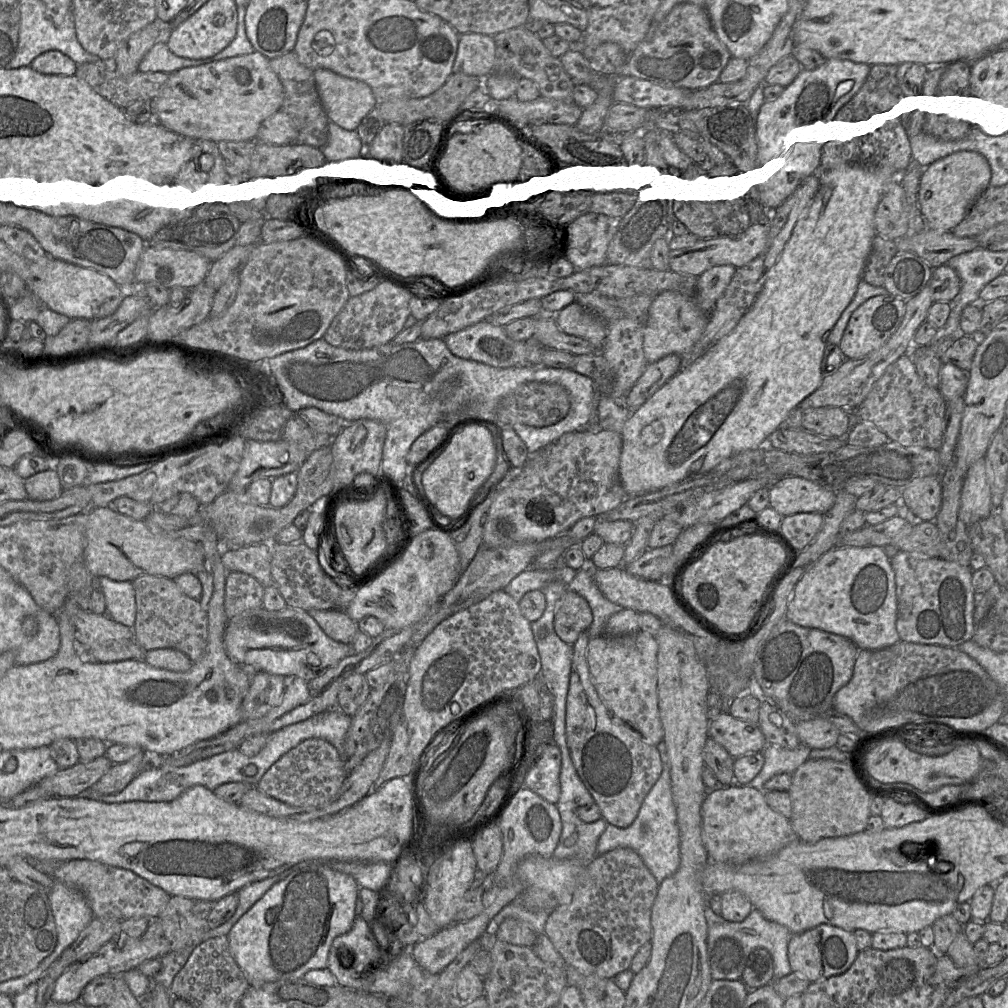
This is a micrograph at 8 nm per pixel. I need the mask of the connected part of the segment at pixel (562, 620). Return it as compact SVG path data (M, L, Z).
M567 590L554 608L554 628L559 638L573 645L579 634L587 631L593 615L587 600L578 593Z

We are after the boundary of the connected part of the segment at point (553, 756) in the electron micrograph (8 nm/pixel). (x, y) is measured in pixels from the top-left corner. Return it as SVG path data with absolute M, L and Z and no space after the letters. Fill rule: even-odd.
M550 742L528 771L524 787L530 789L546 801L557 804L560 796L561 752Z

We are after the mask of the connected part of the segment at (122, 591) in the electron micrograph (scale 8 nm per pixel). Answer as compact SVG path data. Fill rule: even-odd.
M108 577L95 578L105 597L106 614L115 622L133 630L136 621L136 595L130 581L114 581Z

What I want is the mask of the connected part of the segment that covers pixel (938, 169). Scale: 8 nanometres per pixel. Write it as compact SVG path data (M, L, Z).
M977 151L954 152L931 163L920 179L918 205L927 227L952 231L990 185L991 167L987 158Z

